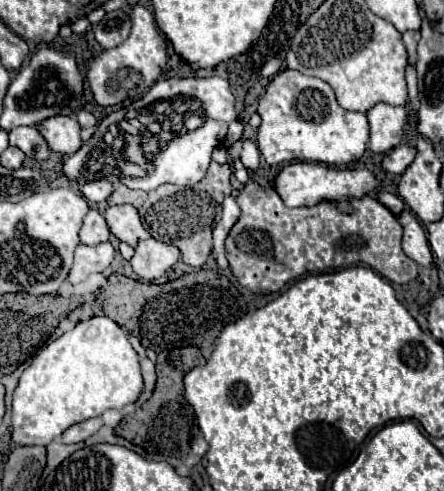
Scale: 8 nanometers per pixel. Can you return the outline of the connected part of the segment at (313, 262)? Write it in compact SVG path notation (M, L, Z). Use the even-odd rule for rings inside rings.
M248 182L238 194L238 206L242 208L240 220L234 224L226 238L226 256L232 268L232 274L238 282L258 294L280 292L288 282L300 278L302 274L324 272L328 268L348 268L352 264L364 264L382 274L384 278L404 284L418 276L418 264L402 252L402 224L398 218L378 200L362 198L352 200L354 212L342 214L332 202L320 202L312 208L288 208L274 188L262 188L256 182Z

